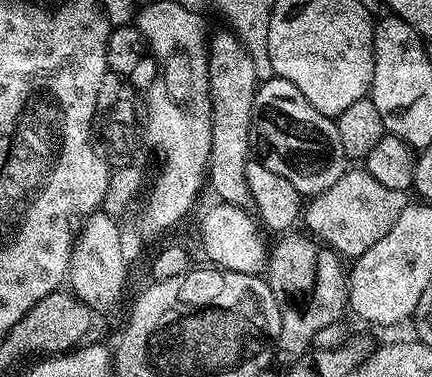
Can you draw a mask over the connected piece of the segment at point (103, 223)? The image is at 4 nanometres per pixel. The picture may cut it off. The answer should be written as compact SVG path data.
M102 209L90 214L81 224L83 227L78 231L68 260L66 281L73 296L98 313L117 303L126 283L126 243L117 224L119 222Z

